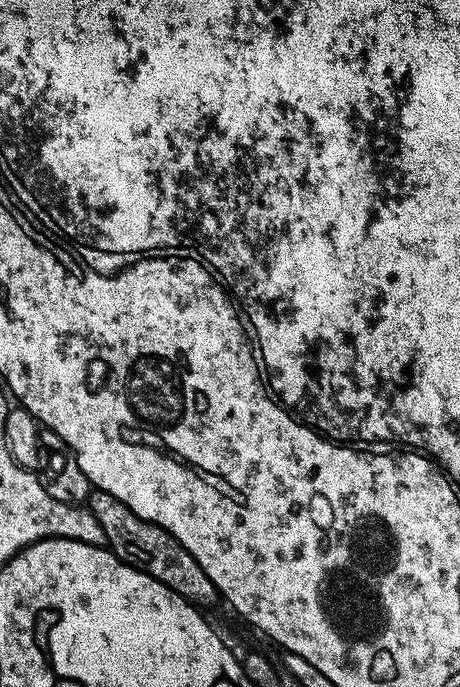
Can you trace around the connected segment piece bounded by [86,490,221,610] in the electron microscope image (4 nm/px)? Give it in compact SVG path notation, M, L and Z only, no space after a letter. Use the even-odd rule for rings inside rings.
M93 491L86 507L94 514L94 518L98 518L98 526L102 526L102 531L106 534L107 547L122 563L146 573L168 588L173 588L179 596L201 610L208 610L215 600L221 599L220 591L214 586L210 574L206 574L206 570L198 566L194 554L190 554L190 550L186 550L186 546L182 546L182 542L178 542L174 534L162 530L162 526L154 522L138 518L138 514L134 514L130 506L118 502L114 494Z

